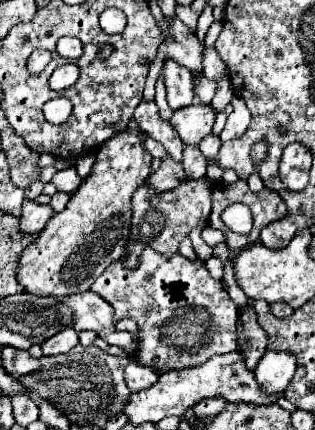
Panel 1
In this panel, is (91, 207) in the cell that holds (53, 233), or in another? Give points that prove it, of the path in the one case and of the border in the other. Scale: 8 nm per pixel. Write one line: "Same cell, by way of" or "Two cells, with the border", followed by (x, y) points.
Same cell, by way of (52, 230), (72, 213)

